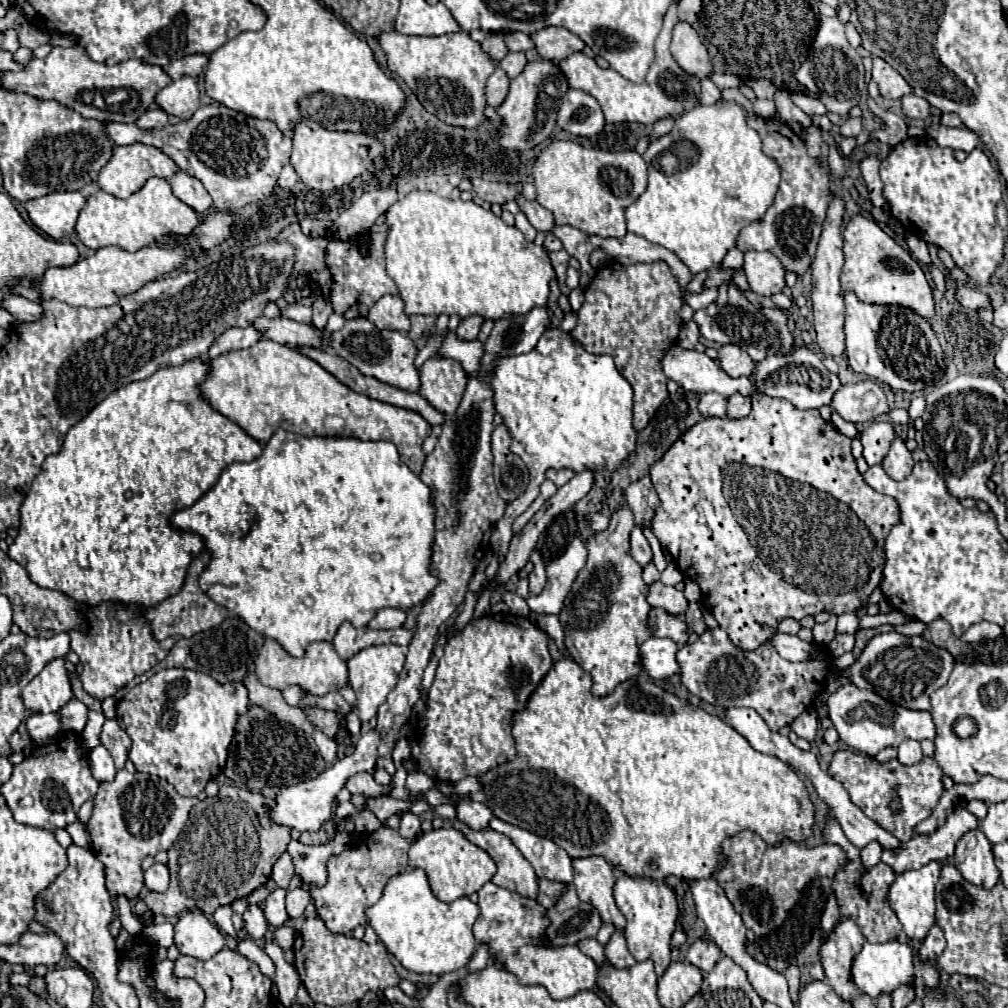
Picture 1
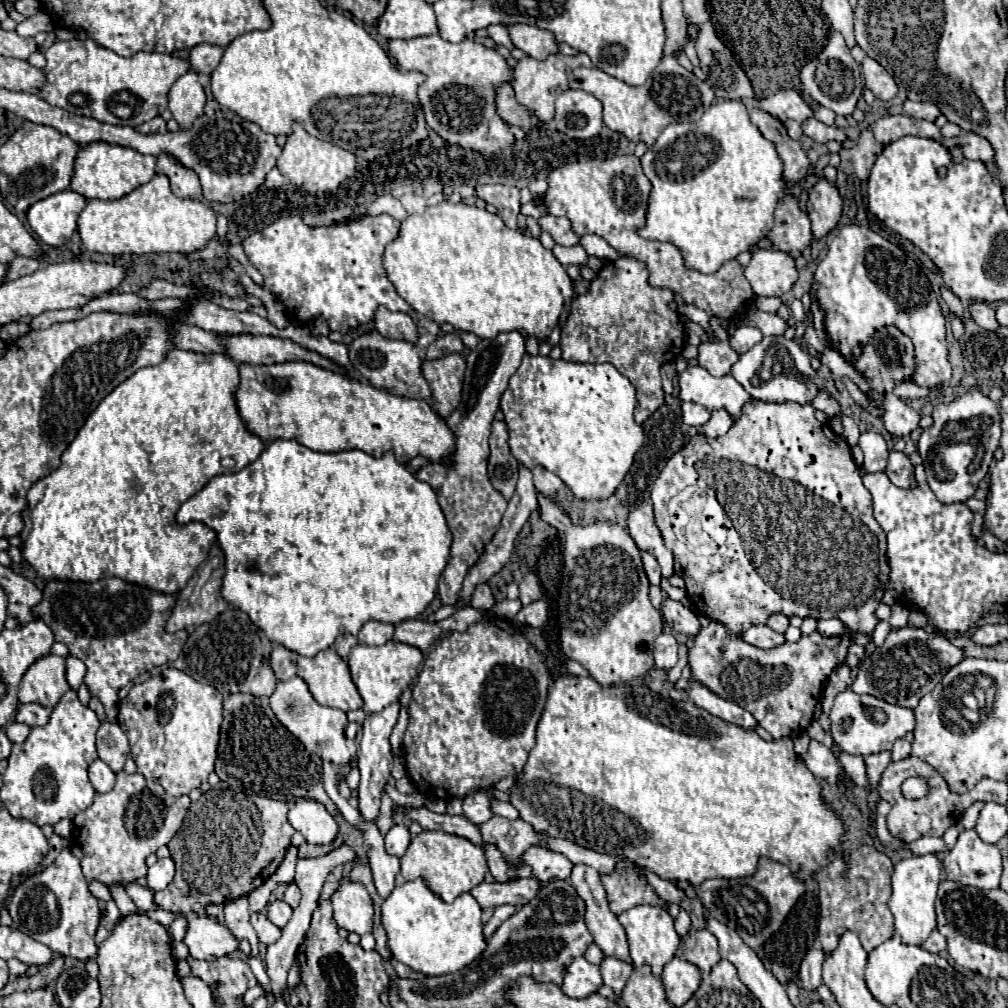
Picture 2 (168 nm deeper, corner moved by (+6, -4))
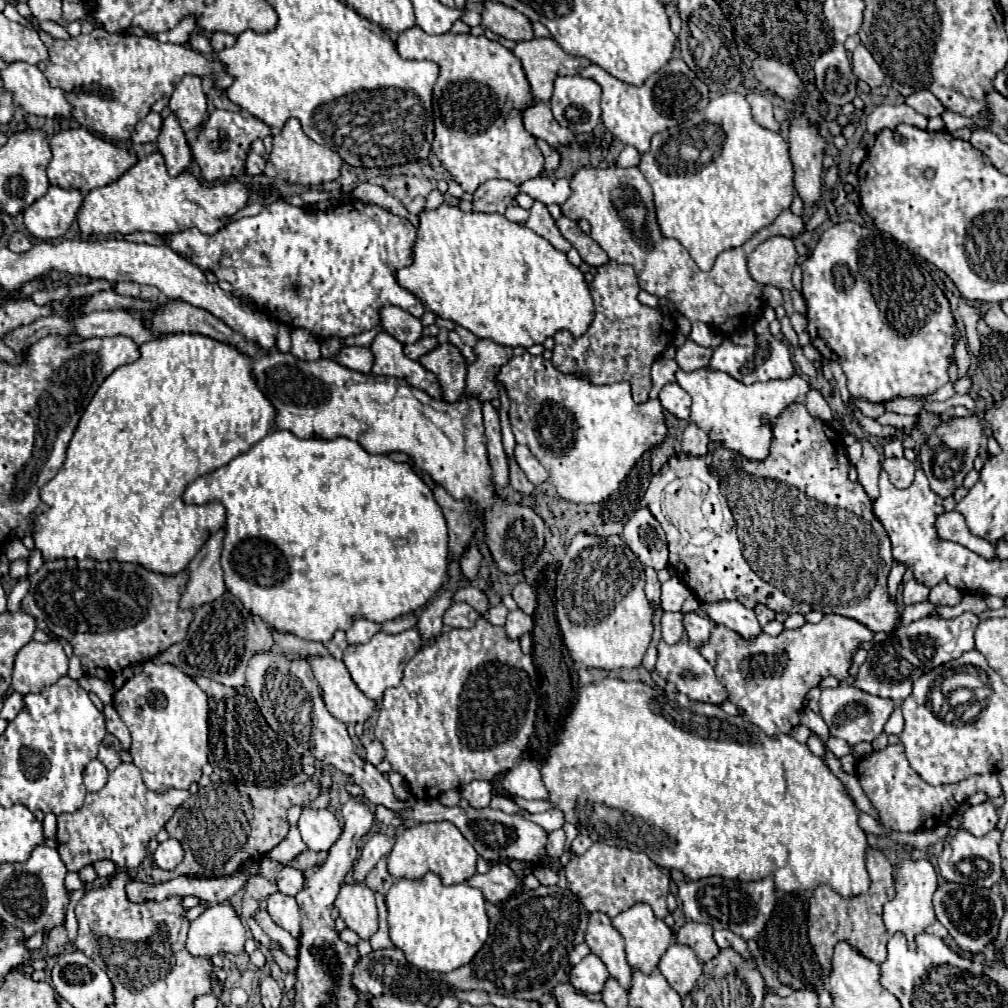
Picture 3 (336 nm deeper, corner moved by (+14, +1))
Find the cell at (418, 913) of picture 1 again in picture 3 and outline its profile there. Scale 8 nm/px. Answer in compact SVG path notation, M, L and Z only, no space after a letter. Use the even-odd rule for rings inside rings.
M426 873L416 881L398 879L386 895L390 939L414 967L450 973L470 963L488 939L490 921L484 905L486 899L480 889L466 883L444 885L438 873Z

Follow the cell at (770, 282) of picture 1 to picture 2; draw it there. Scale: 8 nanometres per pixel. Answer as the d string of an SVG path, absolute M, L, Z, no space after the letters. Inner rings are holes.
M758 250L752 254L750 264L744 268L744 276L756 296L768 298L788 292L798 278L798 270L786 252Z

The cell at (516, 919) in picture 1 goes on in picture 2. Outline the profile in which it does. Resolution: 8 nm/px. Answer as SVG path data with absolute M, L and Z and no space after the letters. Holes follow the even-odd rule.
M572 960L568 970L564 972L564 982L560 990L570 998L586 998L594 994L602 986L602 976L596 964L588 960Z

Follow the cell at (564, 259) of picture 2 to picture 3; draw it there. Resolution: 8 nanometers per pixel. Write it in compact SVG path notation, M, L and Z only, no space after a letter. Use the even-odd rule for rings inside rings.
M534 201L532 209L530 209L530 217L528 217L528 221L526 221L526 227L532 229L532 231L536 231L540 237L548 239L558 251L564 251L564 253L566 253L566 251L572 247L572 245L562 237L562 233L558 231L556 221L554 221L552 215L548 213L548 207L546 207L544 203L540 203L540 201Z

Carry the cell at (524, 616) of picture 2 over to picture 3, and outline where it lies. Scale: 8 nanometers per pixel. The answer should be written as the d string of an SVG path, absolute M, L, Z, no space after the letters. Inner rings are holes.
M520 609L508 613L506 623L504 623L504 631L508 639L520 639L522 635L530 633L534 627L534 621L530 615L524 615Z

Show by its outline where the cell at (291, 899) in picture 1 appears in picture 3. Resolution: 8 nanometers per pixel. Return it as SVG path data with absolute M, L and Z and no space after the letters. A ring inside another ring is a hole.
M284 867L284 869L280 869L276 883L282 893L296 895L304 887L304 875L302 875L302 871L298 871L294 867Z

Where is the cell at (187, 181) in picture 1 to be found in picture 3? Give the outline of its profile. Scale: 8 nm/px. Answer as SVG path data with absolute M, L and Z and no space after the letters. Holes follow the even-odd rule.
M170 113L164 119L162 131L160 131L156 143L158 143L158 151L166 159L166 167L168 167L170 175L178 175L180 171L190 167L192 153L190 153L190 147L186 143L184 131L182 131L182 127L178 123L178 117L174 113Z

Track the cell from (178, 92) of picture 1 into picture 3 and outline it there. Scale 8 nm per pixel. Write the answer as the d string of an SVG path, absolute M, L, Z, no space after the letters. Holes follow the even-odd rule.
M184 75L182 81L176 85L174 95L170 97L170 109L178 115L180 125L184 131L200 129L204 119L208 117L206 111L206 95L202 91L202 81L196 75Z

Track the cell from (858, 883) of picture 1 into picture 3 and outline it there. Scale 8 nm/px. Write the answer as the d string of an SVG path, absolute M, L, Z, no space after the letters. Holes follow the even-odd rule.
M868 851L868 873L870 873L870 891L866 895L858 895L852 899L844 899L836 895L828 885L816 887L810 897L810 909L808 909L808 939L814 947L816 959L822 965L826 973L832 971L832 947L838 941L850 943L852 949L856 949L860 955L874 963L882 963L886 959L886 943L890 939L884 923L882 923L882 907L886 901L894 895L894 867L890 861L878 851Z

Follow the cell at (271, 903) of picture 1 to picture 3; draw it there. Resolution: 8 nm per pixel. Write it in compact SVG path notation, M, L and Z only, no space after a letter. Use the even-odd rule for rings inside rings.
M274 893L268 897L268 913L272 915L272 921L284 927L292 933L292 937L300 935L300 915L298 915L298 903L294 897L284 893Z

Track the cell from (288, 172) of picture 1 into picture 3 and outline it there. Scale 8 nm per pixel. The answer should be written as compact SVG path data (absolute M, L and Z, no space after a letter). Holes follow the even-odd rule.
M250 151L248 157L246 157L246 173L248 175L262 175L264 167L266 167L266 161L260 155Z

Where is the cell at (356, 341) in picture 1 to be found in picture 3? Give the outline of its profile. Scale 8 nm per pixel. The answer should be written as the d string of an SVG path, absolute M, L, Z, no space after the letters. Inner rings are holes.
M380 333L374 339L370 349L376 355L376 361L374 361L374 367L372 367L374 375L404 379L412 387L418 387L418 389L426 391L434 399L442 397L442 387L438 383L438 377L432 371L424 369L418 361L408 359L402 353L400 341L392 339L388 333Z

